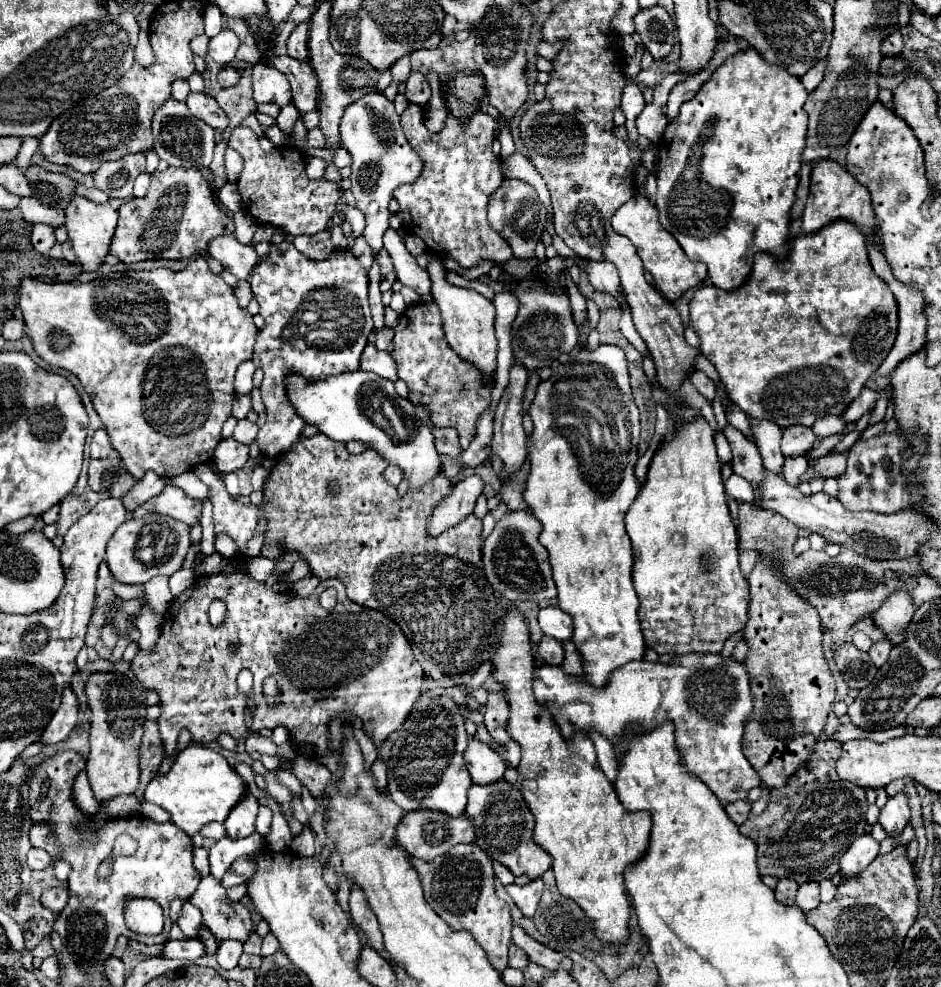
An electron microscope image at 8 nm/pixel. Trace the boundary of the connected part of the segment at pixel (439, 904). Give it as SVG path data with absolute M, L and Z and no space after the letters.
M474 843L456 845L448 853L440 855L438 859L424 863L420 859L412 859L422 885L424 895L430 907L452 927L452 929L468 929L472 937L478 941L478 945L486 951L490 963L502 971L508 961L508 949L512 943L512 917L510 907L496 897L494 891L494 871L492 861L488 855Z

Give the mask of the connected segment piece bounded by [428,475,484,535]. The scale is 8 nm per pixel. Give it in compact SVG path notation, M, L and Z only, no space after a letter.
M470 475L454 485L452 495L446 495L440 505L434 509L428 533L440 535L444 529L456 525L460 519L464 519L468 513L474 511L474 503L478 495L484 489L484 481L478 475Z

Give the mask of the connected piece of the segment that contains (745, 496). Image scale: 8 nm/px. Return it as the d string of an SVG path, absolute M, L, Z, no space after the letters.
M733 473L727 481L724 482L726 493L737 501L753 504L754 492L750 483L743 477Z

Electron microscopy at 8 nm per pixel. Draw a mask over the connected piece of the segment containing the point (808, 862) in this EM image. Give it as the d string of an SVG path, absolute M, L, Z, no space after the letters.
M832 739L818 741L814 755L788 785L784 789L770 789L768 807L740 825L742 833L758 847L758 869L762 875L792 877L798 885L830 879L838 871L840 857L848 851L848 845L866 831L868 789L840 781L836 773L840 747Z

